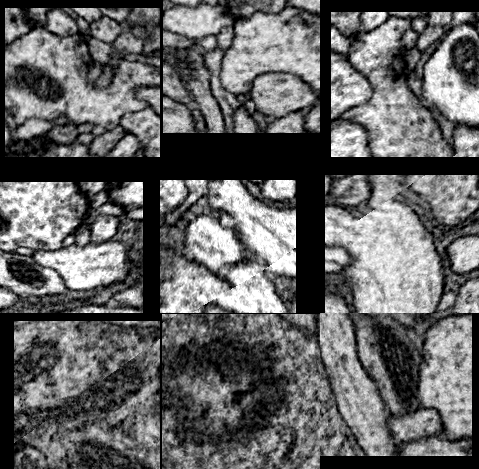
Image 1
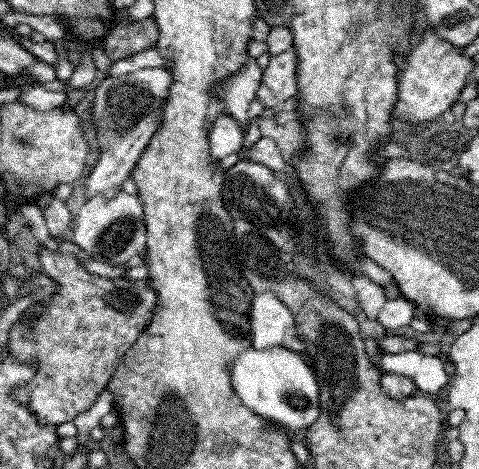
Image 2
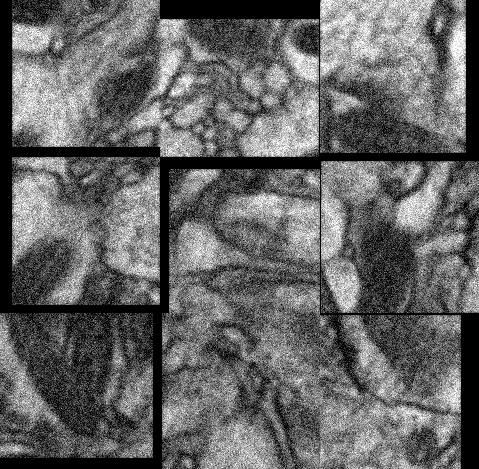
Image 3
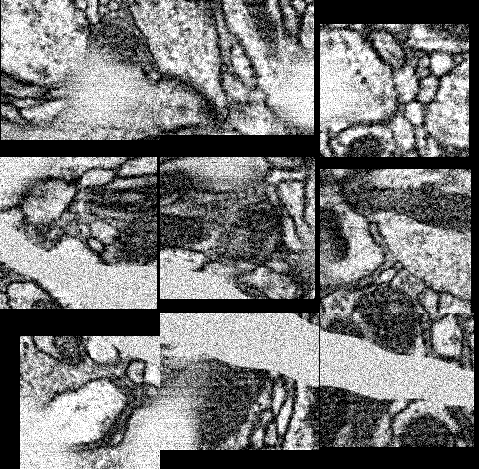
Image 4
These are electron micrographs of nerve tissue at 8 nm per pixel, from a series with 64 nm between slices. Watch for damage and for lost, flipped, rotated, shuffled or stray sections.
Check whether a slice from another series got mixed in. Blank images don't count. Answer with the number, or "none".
1

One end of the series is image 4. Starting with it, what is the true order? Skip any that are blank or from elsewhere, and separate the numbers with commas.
4, 3, 2

